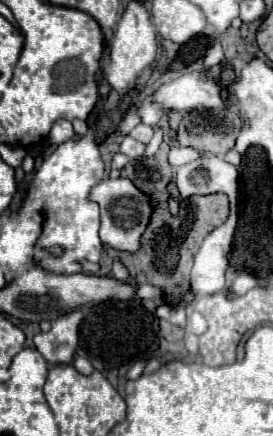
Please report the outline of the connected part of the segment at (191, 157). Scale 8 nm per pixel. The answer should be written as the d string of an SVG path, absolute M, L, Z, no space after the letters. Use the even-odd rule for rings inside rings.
M173 147L169 151L169 163L173 167L179 167L179 165L185 165L185 163L191 163L199 157L199 153L195 149L189 149L189 147Z

